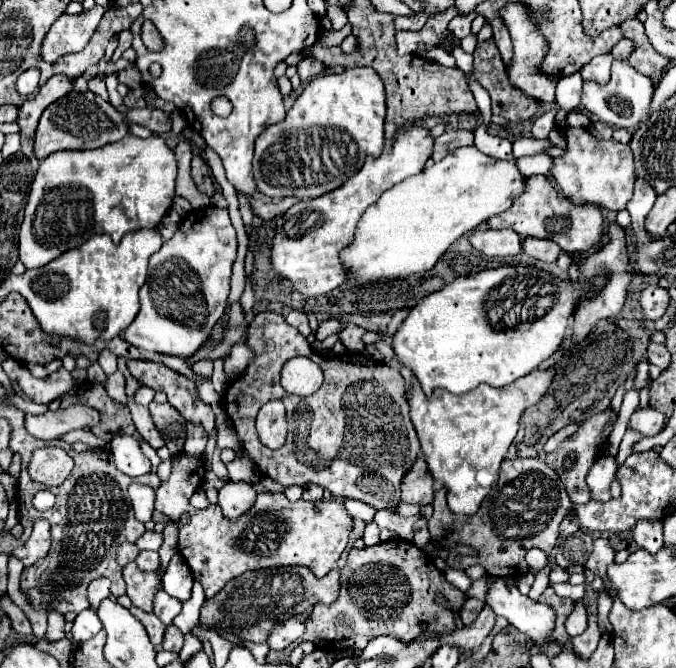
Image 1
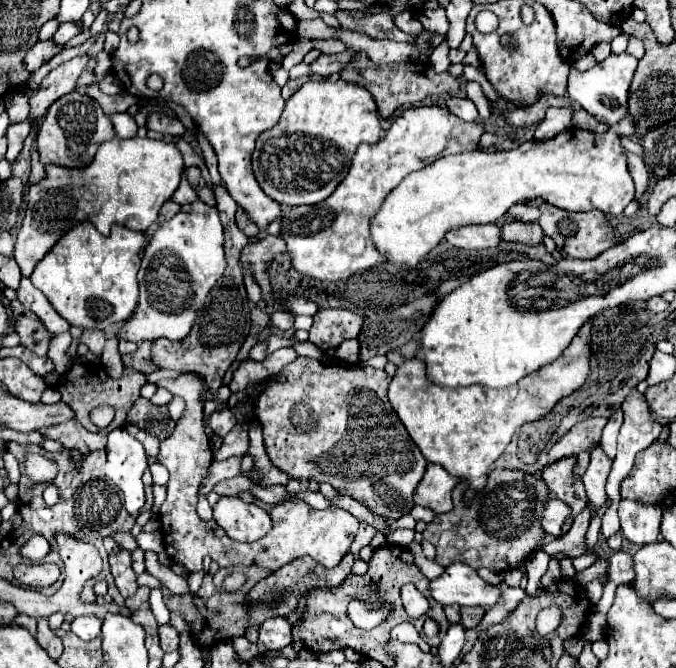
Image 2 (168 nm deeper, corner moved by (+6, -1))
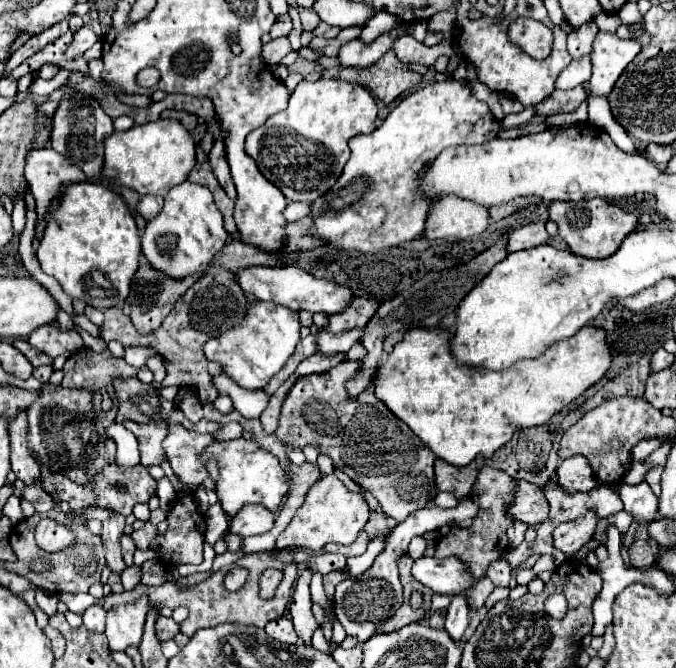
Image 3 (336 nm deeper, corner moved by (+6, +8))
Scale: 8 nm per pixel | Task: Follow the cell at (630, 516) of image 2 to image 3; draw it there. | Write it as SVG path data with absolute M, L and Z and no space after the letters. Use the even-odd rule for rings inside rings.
M640 482L636 486L622 484L620 498L624 502L624 510L628 514L632 514L632 520L636 524L642 526L642 524L650 524L652 520L656 520L658 498L654 496L652 488L646 482Z

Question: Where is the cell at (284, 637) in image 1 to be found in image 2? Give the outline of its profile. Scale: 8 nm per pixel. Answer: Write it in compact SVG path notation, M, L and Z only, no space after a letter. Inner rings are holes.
M284 617L266 619L260 629L258 643L264 645L268 651L280 651L292 643L292 625Z

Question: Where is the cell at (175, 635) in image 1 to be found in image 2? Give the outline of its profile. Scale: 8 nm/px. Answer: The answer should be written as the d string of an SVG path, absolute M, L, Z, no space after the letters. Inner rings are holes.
M160 625L158 635L160 635L160 647L164 651L176 651L178 649L178 631L172 625Z

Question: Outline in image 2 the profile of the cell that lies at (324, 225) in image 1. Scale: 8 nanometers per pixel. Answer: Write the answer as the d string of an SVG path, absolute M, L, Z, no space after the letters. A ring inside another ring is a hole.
M446 105L410 107L402 111L384 139L374 145L362 143L356 149L348 175L328 199L318 205L294 207L282 219L282 237L286 239L294 269L318 281L338 281L384 263L384 255L376 251L376 245L370 239L370 219L380 209L386 195L408 173L418 171L444 155L478 151L482 133L482 123L462 121L452 115Z

